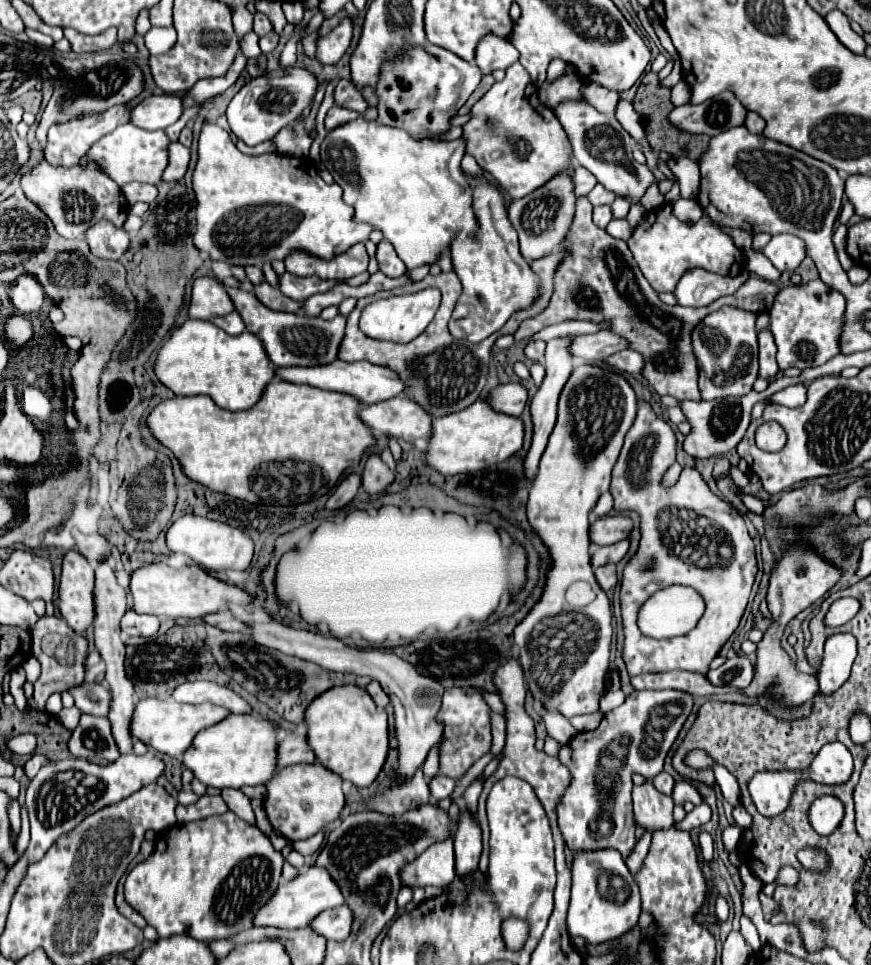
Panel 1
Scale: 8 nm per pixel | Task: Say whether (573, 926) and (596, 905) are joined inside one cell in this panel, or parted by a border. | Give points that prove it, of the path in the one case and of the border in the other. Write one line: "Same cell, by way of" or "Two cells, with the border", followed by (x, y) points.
Same cell, by way of (583, 928)

